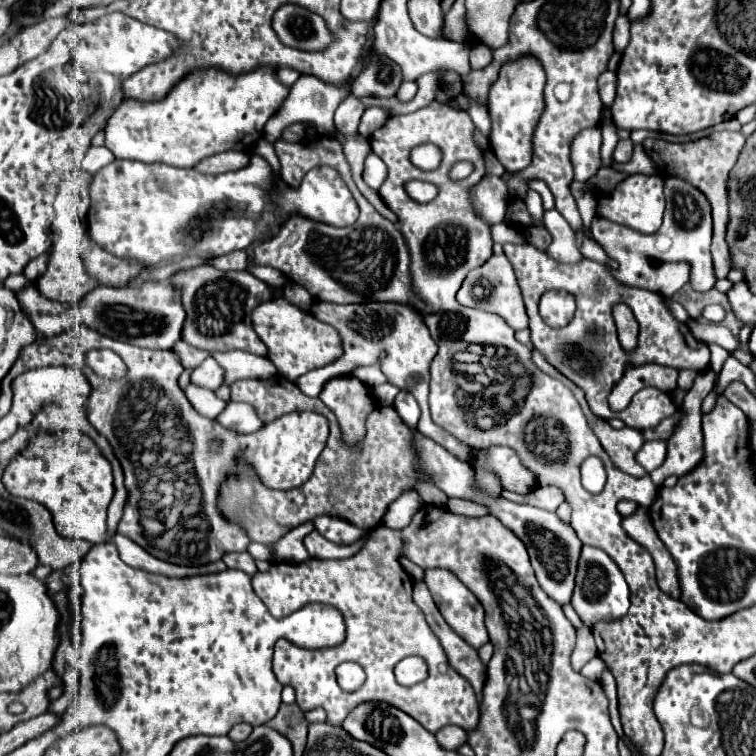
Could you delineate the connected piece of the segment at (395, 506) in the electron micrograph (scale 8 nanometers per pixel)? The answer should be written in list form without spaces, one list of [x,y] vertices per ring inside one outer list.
[[[403,493],[403,497],[395,499],[387,513],[383,515],[383,525],[391,529],[403,529],[411,523],[411,517],[415,515],[415,509],[419,509],[423,503],[419,501],[417,493]]]

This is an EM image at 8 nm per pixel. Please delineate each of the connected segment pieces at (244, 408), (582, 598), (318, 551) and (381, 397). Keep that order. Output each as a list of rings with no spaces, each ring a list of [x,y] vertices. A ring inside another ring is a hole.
[[[233,401],[227,403],[223,413],[217,417],[217,423],[235,433],[255,433],[257,429],[263,427],[263,423],[259,421],[259,417],[251,405],[233,403]]]
[[[583,545],[581,557],[577,565],[577,579],[575,579],[575,593],[571,599],[573,609],[579,613],[579,617],[591,627],[597,621],[613,621],[621,619],[629,611],[629,587],[627,581],[619,569],[619,565],[599,547]]]
[[[311,531],[305,539],[303,545],[309,551],[311,557],[319,557],[319,559],[343,559],[343,557],[351,557],[361,549],[363,541],[355,541],[351,545],[335,545],[331,541],[327,541],[323,535],[319,535],[317,531]]]
[[[385,383],[373,389],[373,396],[380,406],[390,406],[399,392],[397,387]]]

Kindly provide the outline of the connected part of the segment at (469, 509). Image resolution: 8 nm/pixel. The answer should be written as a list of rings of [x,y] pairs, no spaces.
[[[449,498],[447,509],[452,513],[467,517],[481,517],[489,514],[489,510],[483,505],[461,498]]]

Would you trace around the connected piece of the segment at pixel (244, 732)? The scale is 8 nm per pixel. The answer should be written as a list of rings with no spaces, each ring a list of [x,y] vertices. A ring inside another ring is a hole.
[[[237,723],[237,725],[229,731],[229,737],[231,737],[233,741],[243,741],[247,735],[251,735],[251,731],[253,731],[253,727],[251,727],[249,723]]]

